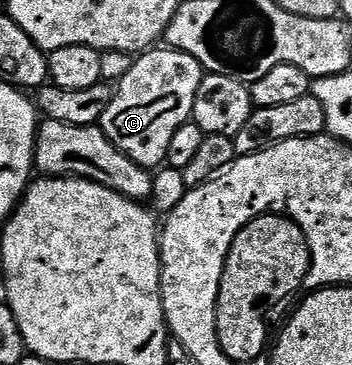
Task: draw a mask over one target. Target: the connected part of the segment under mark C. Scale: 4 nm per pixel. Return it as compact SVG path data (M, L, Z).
M167 46L153 47L137 55L130 74L115 85L110 106L106 106L106 114L102 114L98 127L122 154L143 168L159 169L167 161L170 141L178 126L192 119L194 98L205 75L203 66L190 58L190 54Z

